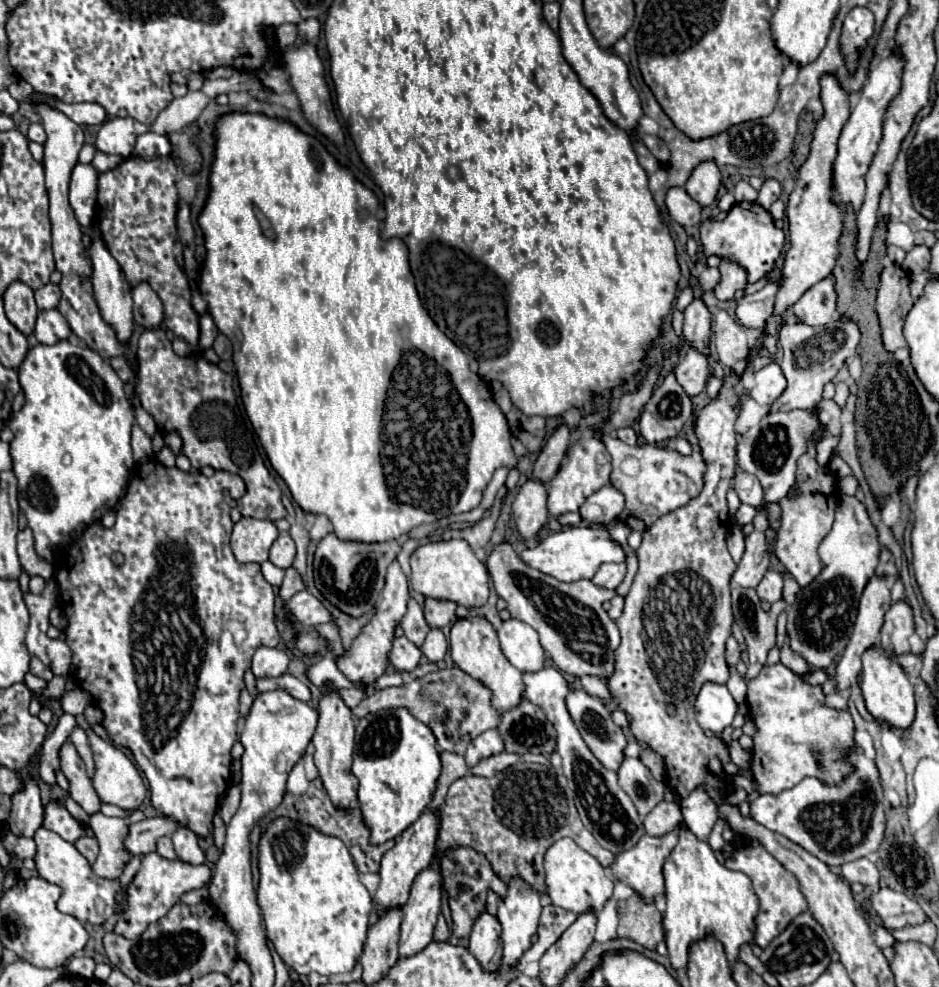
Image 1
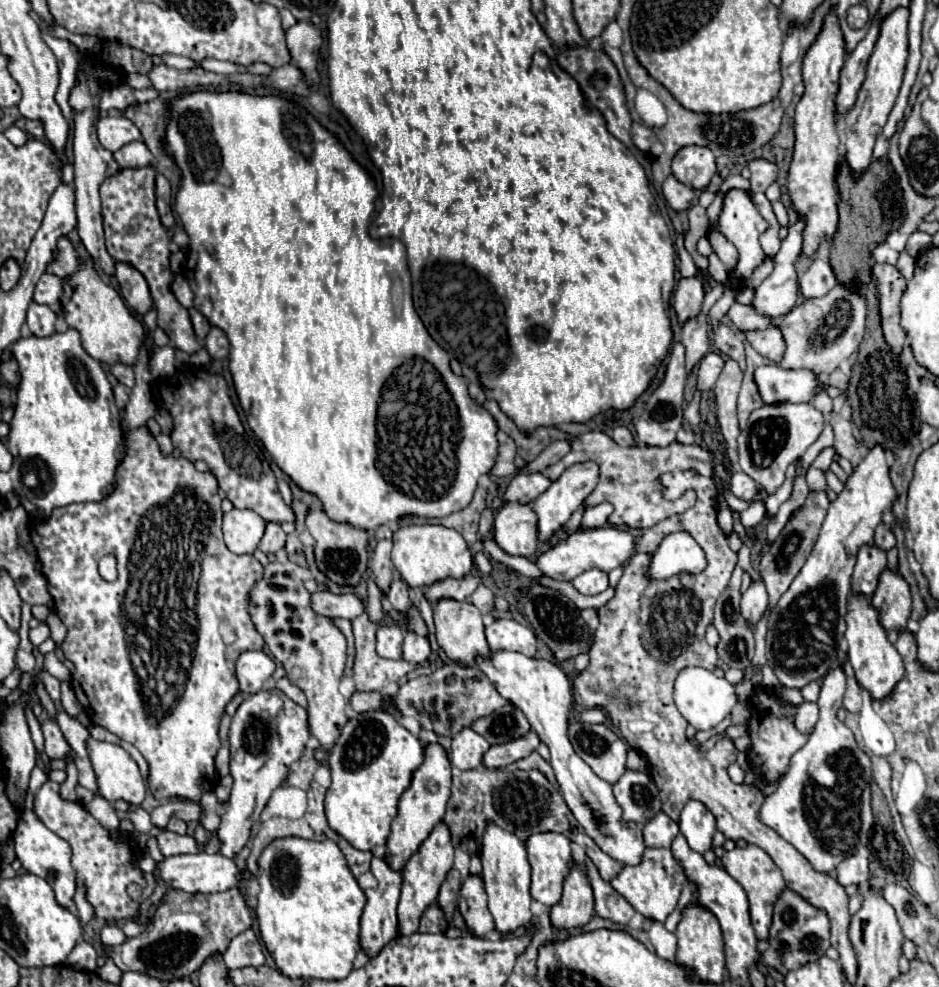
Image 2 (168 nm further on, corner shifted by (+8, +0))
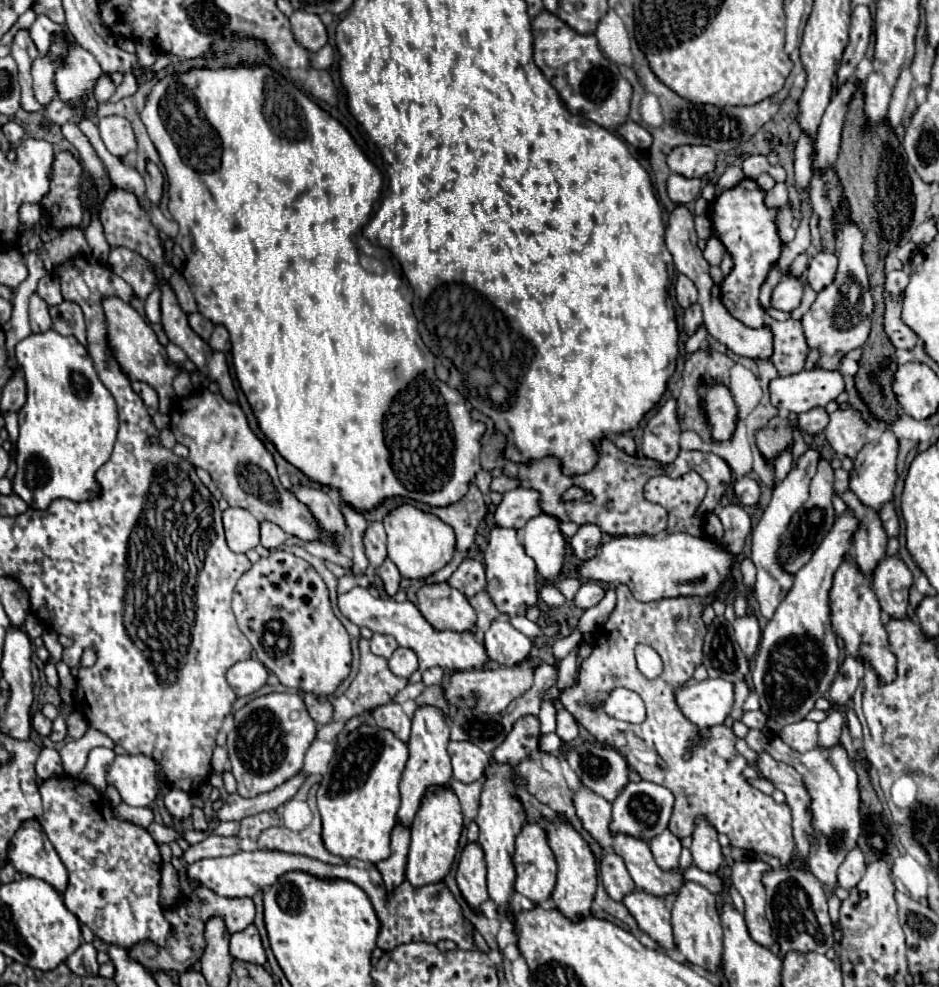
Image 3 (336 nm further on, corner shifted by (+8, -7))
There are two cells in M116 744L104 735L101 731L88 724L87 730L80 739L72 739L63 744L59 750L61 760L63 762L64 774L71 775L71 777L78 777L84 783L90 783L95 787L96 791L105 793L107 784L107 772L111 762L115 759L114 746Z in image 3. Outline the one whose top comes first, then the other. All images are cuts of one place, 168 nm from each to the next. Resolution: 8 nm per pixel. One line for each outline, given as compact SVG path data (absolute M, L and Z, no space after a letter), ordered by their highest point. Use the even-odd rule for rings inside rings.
M88 724L87 730L80 739L72 739L63 744L59 750L63 762L64 774L78 777L87 764L89 751L95 747L113 749L116 744L101 731Z
M95 747L88 754L87 764L79 773L78 779L84 783L90 783L96 791L105 793L107 784L107 772L111 762L115 759L114 749Z

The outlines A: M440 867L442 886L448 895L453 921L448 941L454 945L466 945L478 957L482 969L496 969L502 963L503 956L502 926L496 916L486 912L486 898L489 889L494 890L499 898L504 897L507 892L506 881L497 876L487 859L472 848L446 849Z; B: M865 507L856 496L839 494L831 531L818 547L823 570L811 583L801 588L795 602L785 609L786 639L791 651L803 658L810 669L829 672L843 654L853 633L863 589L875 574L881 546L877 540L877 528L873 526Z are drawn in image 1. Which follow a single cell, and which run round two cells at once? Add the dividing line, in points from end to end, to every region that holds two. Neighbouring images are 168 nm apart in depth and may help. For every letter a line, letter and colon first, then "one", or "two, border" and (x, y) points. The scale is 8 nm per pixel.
A: two, border (485, 911), (472, 923), (468, 945)
B: one

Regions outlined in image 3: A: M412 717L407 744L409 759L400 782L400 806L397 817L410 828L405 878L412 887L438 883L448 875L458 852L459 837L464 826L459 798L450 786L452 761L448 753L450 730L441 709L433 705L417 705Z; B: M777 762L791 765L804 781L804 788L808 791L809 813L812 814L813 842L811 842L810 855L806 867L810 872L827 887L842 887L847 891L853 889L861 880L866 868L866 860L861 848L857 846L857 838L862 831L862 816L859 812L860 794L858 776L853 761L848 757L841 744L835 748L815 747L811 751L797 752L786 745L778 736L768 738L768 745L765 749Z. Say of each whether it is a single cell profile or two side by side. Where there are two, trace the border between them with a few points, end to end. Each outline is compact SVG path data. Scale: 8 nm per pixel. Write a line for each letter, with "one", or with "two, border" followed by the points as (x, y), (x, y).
A: two, border (449, 784), (430, 785), (426, 789), (420, 798), (420, 805), (412, 818), (410, 827)
B: two, border (856, 846), (837, 867), (838, 885)

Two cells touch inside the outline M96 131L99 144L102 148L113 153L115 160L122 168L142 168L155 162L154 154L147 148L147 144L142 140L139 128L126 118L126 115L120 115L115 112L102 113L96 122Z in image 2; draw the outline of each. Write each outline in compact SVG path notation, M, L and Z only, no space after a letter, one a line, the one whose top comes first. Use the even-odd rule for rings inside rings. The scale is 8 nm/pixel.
M115 112L102 113L96 122L99 144L107 151L115 153L125 144L142 139L139 128L126 118Z
M142 139L129 142L119 151L113 153L115 160L122 168L142 168L155 162L154 154L147 148Z

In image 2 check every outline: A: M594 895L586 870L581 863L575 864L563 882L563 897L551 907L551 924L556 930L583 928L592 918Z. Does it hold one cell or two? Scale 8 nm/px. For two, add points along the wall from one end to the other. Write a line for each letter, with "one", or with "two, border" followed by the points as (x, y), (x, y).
A: one

